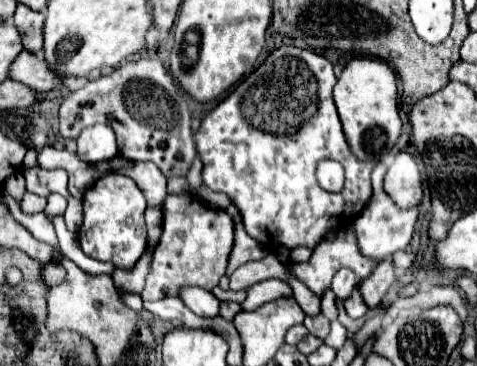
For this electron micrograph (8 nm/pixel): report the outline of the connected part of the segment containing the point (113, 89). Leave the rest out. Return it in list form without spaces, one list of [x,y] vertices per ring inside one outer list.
[[[137,60],[133,64],[119,66],[113,70],[113,74],[89,80],[83,88],[77,88],[73,94],[63,98],[59,106],[59,134],[63,138],[77,138],[83,126],[93,126],[97,122],[115,128],[121,156],[129,156],[129,160],[153,160],[165,176],[187,174],[189,164],[197,154],[191,132],[191,110],[187,104],[187,94],[181,92],[179,82],[159,60]]]

